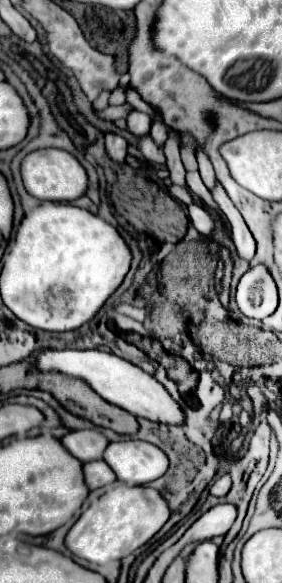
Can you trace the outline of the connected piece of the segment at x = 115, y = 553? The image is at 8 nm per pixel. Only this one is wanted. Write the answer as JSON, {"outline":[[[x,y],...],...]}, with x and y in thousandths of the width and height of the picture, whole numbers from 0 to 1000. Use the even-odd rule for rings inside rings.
{"outline":[[[415,832],[408,839],[365,846],[287,880],[287,887],[230,921],[230,938],[301,962],[372,969],[387,962],[422,962],[436,952],[457,952],[500,935],[514,935],[585,901],[592,890],[592,859],[550,839],[507,832]]]}

